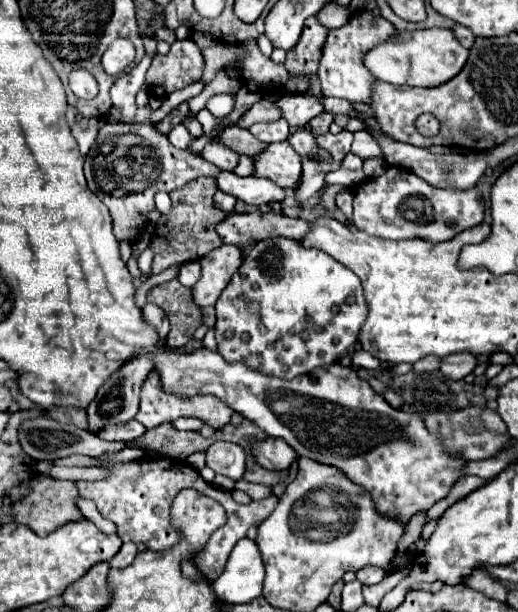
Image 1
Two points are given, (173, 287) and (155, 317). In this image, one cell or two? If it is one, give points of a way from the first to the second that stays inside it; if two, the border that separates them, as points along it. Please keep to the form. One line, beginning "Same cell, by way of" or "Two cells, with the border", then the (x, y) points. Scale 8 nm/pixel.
Two cells, with the border (147, 303), (153, 303), (161, 307), (168, 316), (170, 332), (165, 344)

